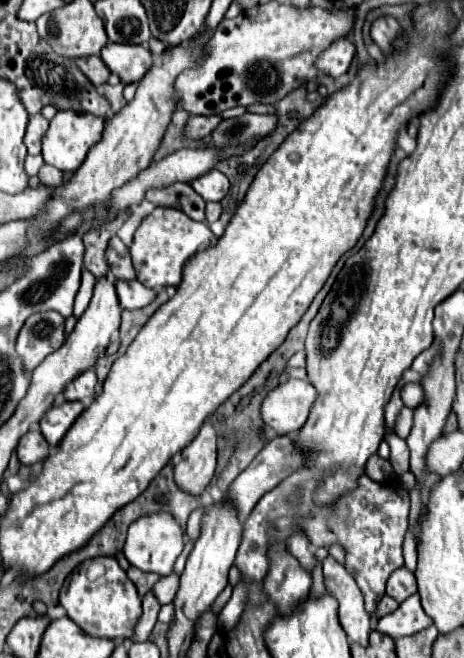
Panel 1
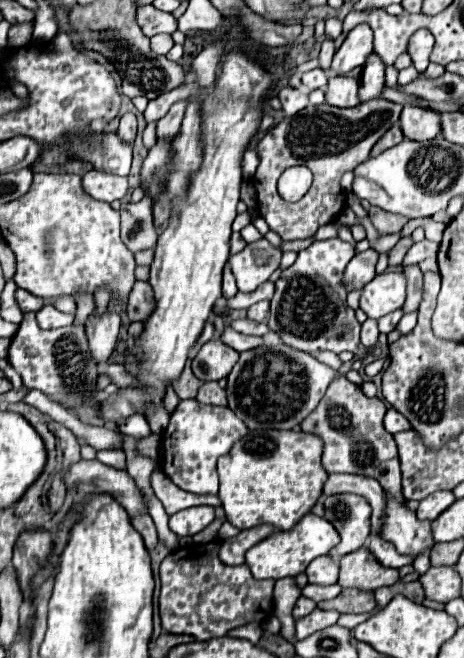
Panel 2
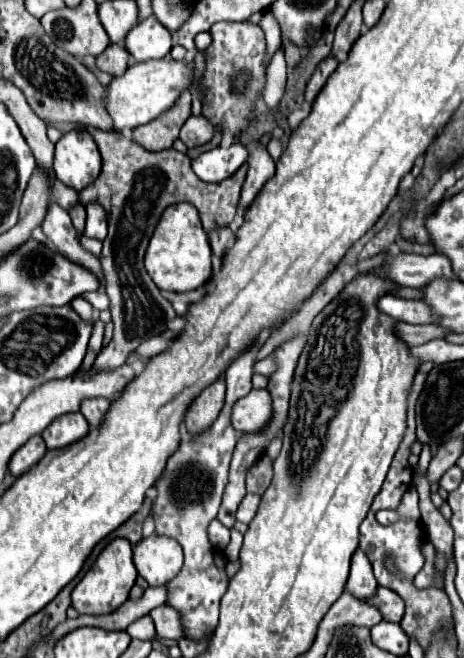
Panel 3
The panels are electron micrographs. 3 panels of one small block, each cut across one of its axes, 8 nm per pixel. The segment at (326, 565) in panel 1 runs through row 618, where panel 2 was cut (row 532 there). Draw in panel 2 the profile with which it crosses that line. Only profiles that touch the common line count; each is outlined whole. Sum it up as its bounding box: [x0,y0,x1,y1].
[324,494,372,558]

